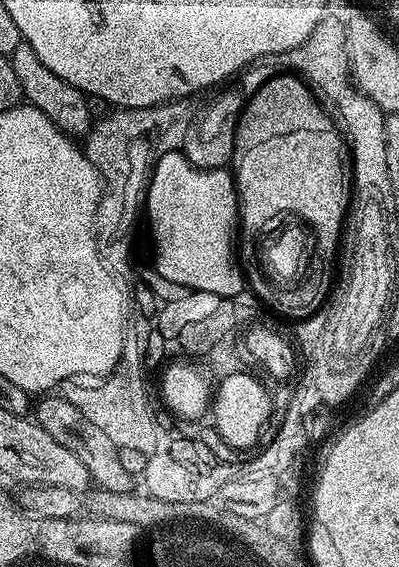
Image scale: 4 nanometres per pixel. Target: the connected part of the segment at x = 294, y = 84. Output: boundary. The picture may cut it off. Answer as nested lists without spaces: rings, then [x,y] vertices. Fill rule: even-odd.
[[[279,73],[267,78],[255,93],[247,96],[244,109],[240,113],[240,120],[236,123],[236,140],[232,143],[230,158],[232,158],[233,165],[236,166],[236,169],[234,168],[234,178],[236,194],[239,195],[238,227],[242,233],[244,230],[244,261],[242,260],[242,267],[246,272],[247,286],[250,288],[251,294],[257,300],[260,298],[270,310],[277,311],[278,314],[285,315],[286,318],[294,319],[294,321],[308,319],[315,311],[320,310],[322,304],[329,298],[330,284],[333,282],[334,275],[333,272],[330,273],[328,270],[331,267],[333,270],[333,259],[342,239],[344,220],[350,210],[350,196],[354,184],[350,166],[350,152],[344,142],[344,136],[337,131],[336,124],[326,114],[324,108],[320,106],[316,96],[312,93],[312,88],[303,79],[292,73]],[[288,215],[293,215],[312,235],[296,235],[292,240],[288,240],[284,235],[276,236],[272,232],[276,227],[276,222],[286,222]]]

